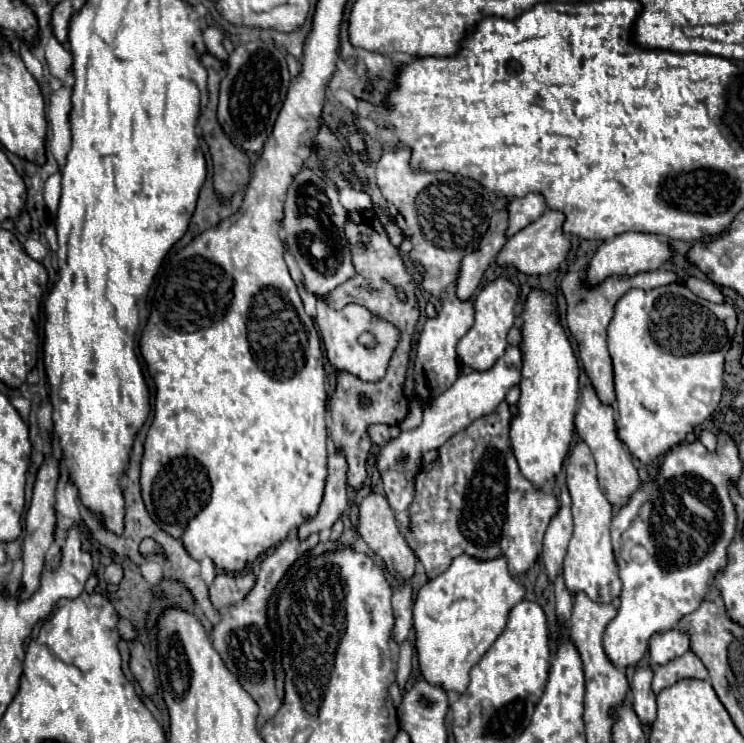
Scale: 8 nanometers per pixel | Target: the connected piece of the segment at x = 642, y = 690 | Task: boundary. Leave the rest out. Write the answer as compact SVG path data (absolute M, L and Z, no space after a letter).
M636 667L632 681L630 681L630 695L636 709L636 715L642 723L652 723L656 719L656 695L652 691L652 675L654 669L648 667Z

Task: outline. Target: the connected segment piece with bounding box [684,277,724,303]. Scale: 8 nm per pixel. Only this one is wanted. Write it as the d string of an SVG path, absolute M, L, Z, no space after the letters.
M688 277L688 279L684 281L684 285L686 285L692 293L696 293L698 297L704 297L706 301L724 303L722 291L720 291L714 283L710 283L710 281L702 281L702 279L696 279L696 277Z

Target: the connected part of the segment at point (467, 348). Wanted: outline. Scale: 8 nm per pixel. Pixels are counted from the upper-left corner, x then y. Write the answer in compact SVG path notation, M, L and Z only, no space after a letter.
M498 277L492 283L488 283L486 287L482 287L482 291L474 299L474 307L476 307L474 325L456 345L456 353L462 359L462 363L466 363L474 369L490 369L498 361L498 357L504 355L506 345L508 345L506 335L508 335L510 327L514 325L516 299L518 299L518 289L510 279Z

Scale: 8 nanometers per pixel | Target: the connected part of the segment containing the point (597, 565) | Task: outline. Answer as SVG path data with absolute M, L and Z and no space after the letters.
M578 441L570 451L566 473L568 473L568 489L572 495L572 515L574 515L574 533L564 559L564 579L568 591L572 595L584 591L592 601L610 603L614 601L614 597L620 595L620 587L622 587L622 581L618 577L618 565L614 561L612 543L610 543L612 505L598 487L594 457L584 441Z

